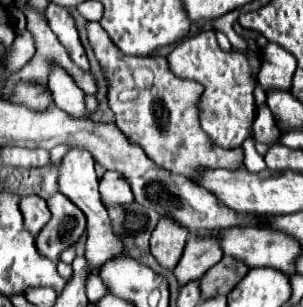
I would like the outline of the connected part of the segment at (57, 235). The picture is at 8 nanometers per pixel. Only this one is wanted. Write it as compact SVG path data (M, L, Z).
M54 193L48 199L48 207L52 211L52 221L36 237L36 245L42 255L58 261L60 251L74 245L86 231L86 215L62 193Z

